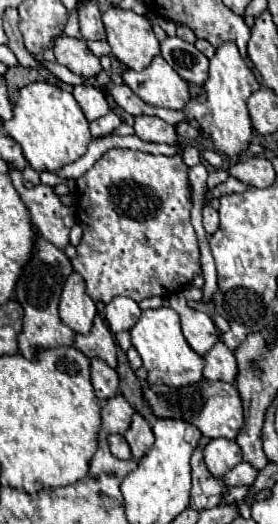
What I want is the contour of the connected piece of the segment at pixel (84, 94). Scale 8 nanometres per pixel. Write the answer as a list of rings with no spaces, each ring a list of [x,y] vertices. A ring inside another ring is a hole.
[[[76,85],[72,95],[78,101],[78,105],[80,105],[80,109],[82,109],[82,113],[86,115],[88,121],[94,121],[94,119],[98,119],[98,117],[102,117],[102,115],[106,115],[110,111],[104,93],[94,89],[94,87]]]

